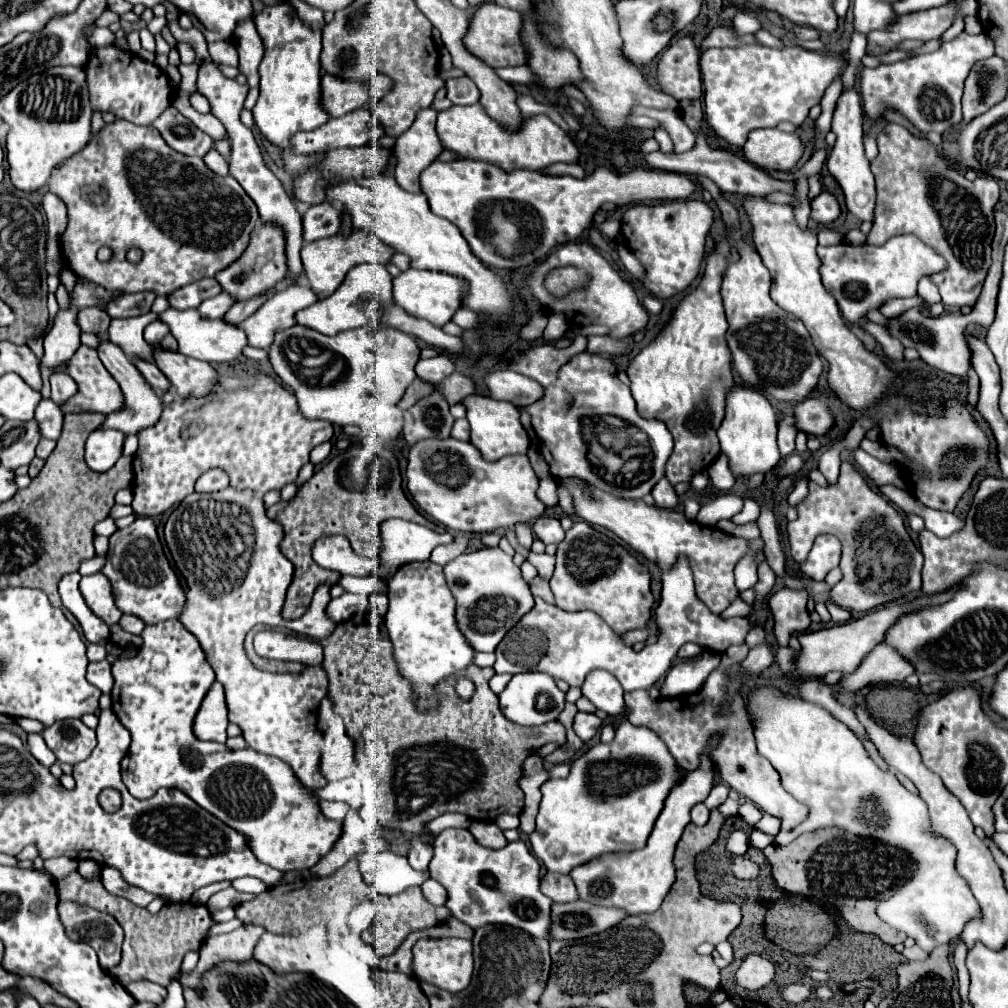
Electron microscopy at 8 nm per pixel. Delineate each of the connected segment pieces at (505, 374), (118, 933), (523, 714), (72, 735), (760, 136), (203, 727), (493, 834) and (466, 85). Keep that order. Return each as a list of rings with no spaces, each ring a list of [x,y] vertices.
[[[514,370],[490,372],[486,376],[486,386],[492,398],[506,402],[516,400],[518,408],[524,408],[526,404],[534,404],[536,400],[540,400],[540,396],[544,396],[544,388],[536,380],[522,376]]]
[[[60,902],[58,914],[66,928],[66,934],[72,940],[86,940],[96,950],[100,966],[104,970],[110,970],[120,962],[122,928],[110,914],[92,910],[90,906],[82,906],[76,902]]]
[[[546,672],[516,674],[508,682],[508,686],[500,692],[498,698],[500,698],[500,708],[504,716],[512,722],[518,722],[520,726],[540,726],[544,722],[556,720],[564,708],[564,692],[558,690],[554,678],[548,676]]]
[[[62,720],[42,732],[48,748],[60,762],[78,764],[86,760],[96,748],[96,734],[82,720]]]
[[[778,128],[752,130],[744,144],[744,156],[758,168],[790,170],[802,158],[804,142],[798,134],[782,132]]]
[[[214,682],[202,706],[194,718],[194,734],[198,740],[214,740],[226,742],[226,728],[228,728],[228,708],[224,698],[224,688]]]
[[[472,820],[470,828],[468,828],[476,840],[488,848],[504,848],[508,842],[502,834],[502,830],[494,824],[494,822],[480,822],[480,820]]]
[[[468,76],[446,80],[446,88],[448,88],[448,98],[454,104],[468,106],[468,104],[476,104],[480,100],[480,92],[478,92],[476,84]]]

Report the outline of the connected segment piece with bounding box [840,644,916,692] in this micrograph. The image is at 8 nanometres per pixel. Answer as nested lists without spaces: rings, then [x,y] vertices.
[[[880,644],[876,646],[860,664],[860,668],[856,672],[852,672],[850,676],[846,676],[842,680],[842,692],[856,692],[862,690],[864,686],[872,686],[872,684],[898,684],[904,682],[906,676],[914,674],[916,670],[912,668],[912,664],[908,664],[908,660],[904,660],[904,656],[900,656],[900,652],[894,652],[894,648],[890,644]]]

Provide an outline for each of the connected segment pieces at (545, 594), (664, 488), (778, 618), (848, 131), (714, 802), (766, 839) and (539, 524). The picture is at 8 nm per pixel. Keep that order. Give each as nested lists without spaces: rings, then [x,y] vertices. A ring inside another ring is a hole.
[[[540,576],[532,578],[530,580],[530,590],[532,590],[534,596],[540,596],[546,602],[550,602],[550,604],[554,602],[554,596],[552,596],[552,590],[550,590],[550,584],[548,584],[546,578],[540,578]]]
[[[662,478],[654,486],[652,496],[656,500],[656,506],[660,506],[660,508],[676,508],[676,504],[678,504],[678,498],[674,494],[674,488],[672,488],[672,484],[666,478]]]
[[[782,588],[774,592],[768,606],[774,616],[774,636],[780,646],[788,646],[792,634],[802,634],[810,628],[810,614],[806,610],[808,592]]]
[[[854,88],[842,90],[836,110],[834,110],[834,120],[832,120],[832,132],[836,134],[836,144],[832,152],[828,154],[826,166],[830,174],[838,180],[838,184],[844,190],[846,196],[846,206],[848,210],[858,218],[858,220],[874,220],[874,206],[876,206],[876,186],[874,186],[874,176],[870,172],[870,162],[864,156],[864,146],[862,146],[862,136],[864,136],[864,108],[862,108],[862,98]]]
[[[716,784],[716,786],[712,788],[712,792],[710,792],[710,796],[704,800],[704,804],[708,804],[710,810],[712,810],[712,808],[718,808],[720,804],[726,802],[728,792],[730,792],[730,788],[728,788],[726,784]]]
[[[754,830],[754,832],[750,834],[750,842],[752,842],[752,846],[754,846],[754,848],[764,850],[768,844],[772,844],[772,842],[774,842],[774,836],[764,834],[764,832],[760,832],[760,830]]]
[[[540,516],[540,520],[536,520],[532,530],[536,538],[540,538],[544,544],[560,544],[564,540],[564,530],[560,526],[560,520],[550,516]]]

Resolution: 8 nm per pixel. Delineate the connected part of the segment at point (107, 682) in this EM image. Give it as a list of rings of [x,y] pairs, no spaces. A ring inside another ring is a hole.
[[[108,660],[88,664],[88,674],[86,674],[86,678],[88,678],[98,690],[102,690],[104,694],[110,694],[110,692],[112,692],[112,686],[114,686],[114,678],[112,678],[110,668],[112,668],[112,664],[110,664]]]

